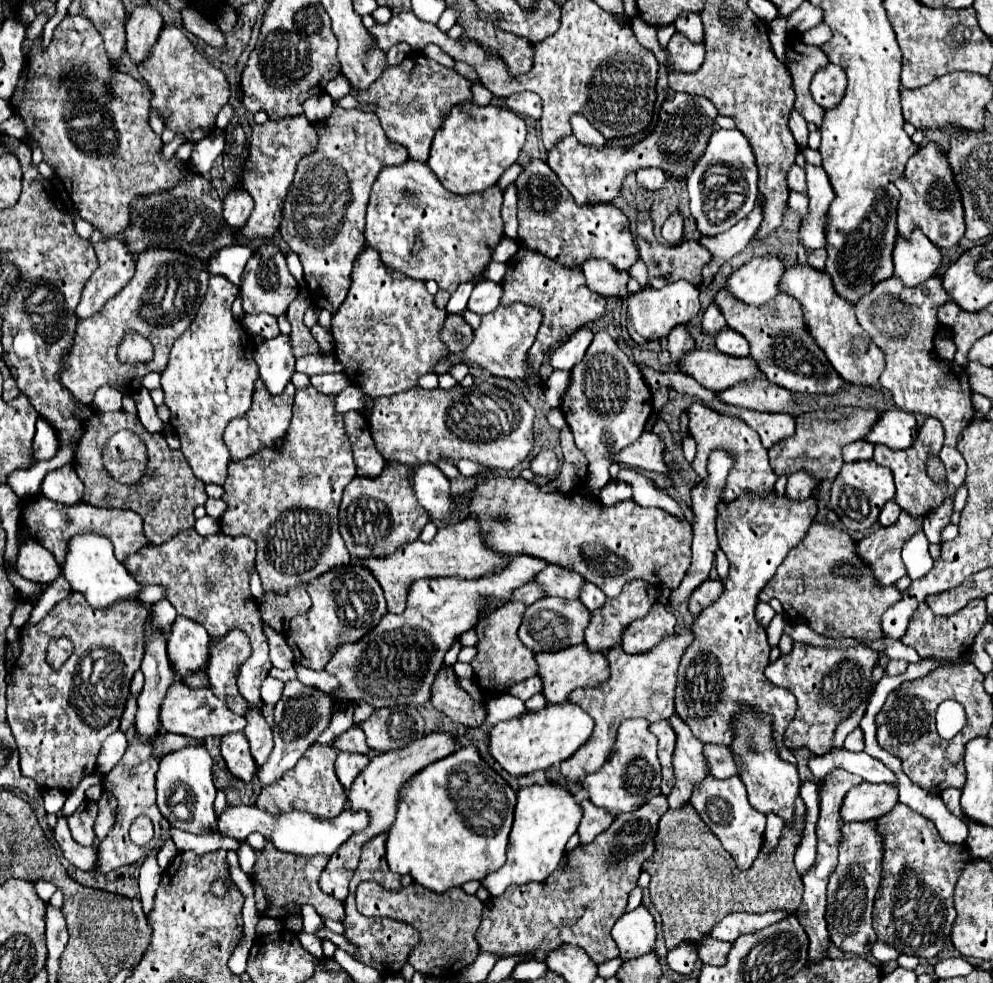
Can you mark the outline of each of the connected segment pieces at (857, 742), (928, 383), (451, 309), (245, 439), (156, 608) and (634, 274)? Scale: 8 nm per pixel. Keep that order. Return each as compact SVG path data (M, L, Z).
M856 728L854 732L850 732L846 736L844 748L852 750L852 752L862 752L864 750L864 732L862 732L862 728Z
M896 276L878 282L874 290L862 298L862 302L856 306L856 316L860 326L870 334L872 342L884 352L886 356L886 370L880 376L880 384L892 392L892 398L898 408L908 412L920 412L926 416L934 416L944 426L944 446L940 450L940 460L946 466L948 472L948 494L942 506L938 506L930 516L924 520L924 532L930 544L942 544L942 528L950 524L950 516L954 512L954 496L956 488L964 484L966 476L966 462L956 452L956 440L960 432L972 422L974 418L974 406L972 406L972 388L968 384L966 368L936 358L932 338L934 328L938 326L936 312L942 304L950 300L948 292L942 288L940 278L930 278L924 284L916 288L906 288L902 280Z
M466 282L466 284L460 284L456 288L456 292L450 296L450 302L446 306L446 312L448 314L462 314L466 310L466 304L468 304L468 298L470 298L470 292L472 292L474 284L472 282Z
M260 378L256 380L256 384L254 384L254 396L252 396L252 408L244 416L230 420L230 424L224 430L224 442L226 442L228 450L230 450L232 460L244 460L244 458L256 454L262 448L274 448L274 446L278 446L282 442L282 438L284 438L284 434L288 430L290 418L292 418L294 390L296 388L290 382L284 388L282 394L272 396L270 392L266 392L266 386L262 384L262 380Z
M158 600L156 604L152 604L150 624L154 624L154 628L162 628L162 632L168 634L174 620L176 620L176 610L168 600Z
M638 260L638 262L628 270L628 274L630 274L632 278L636 278L642 288L648 286L648 272L646 272L646 264L642 264L642 260Z

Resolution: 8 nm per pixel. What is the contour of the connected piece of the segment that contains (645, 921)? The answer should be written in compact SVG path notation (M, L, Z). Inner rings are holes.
M638 906L632 912L626 912L614 924L612 938L618 944L620 958L624 962L634 960L644 954L650 954L654 950L654 942L656 942L652 914L644 906Z

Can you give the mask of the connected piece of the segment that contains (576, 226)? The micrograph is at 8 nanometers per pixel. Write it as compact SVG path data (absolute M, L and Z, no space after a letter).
M530 160L514 184L518 190L516 242L520 246L540 252L568 268L576 268L588 258L606 258L618 270L628 270L638 260L638 250L626 214L614 204L576 204L572 194L562 186L544 160Z

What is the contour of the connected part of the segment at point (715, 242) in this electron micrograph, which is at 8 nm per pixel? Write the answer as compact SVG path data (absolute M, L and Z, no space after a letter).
M760 204L752 210L750 216L746 216L746 220L740 220L734 228L730 228L724 234L718 234L714 238L700 238L700 244L712 254L712 262L706 264L706 268L702 270L702 284L698 286L698 290L704 290L714 276L718 274L718 270L738 252L742 252L746 248L746 244L752 240L754 232L758 230L762 222L762 210Z

